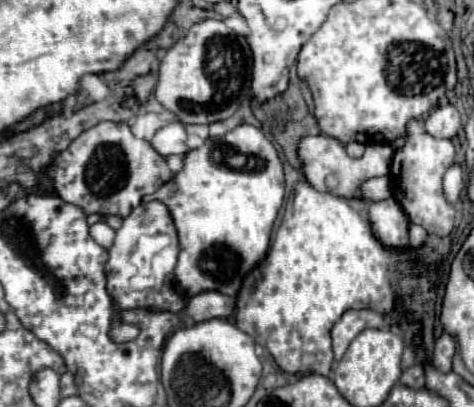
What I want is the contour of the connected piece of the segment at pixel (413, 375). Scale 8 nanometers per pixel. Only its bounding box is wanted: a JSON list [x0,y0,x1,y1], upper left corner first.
[401,364,425,388]

